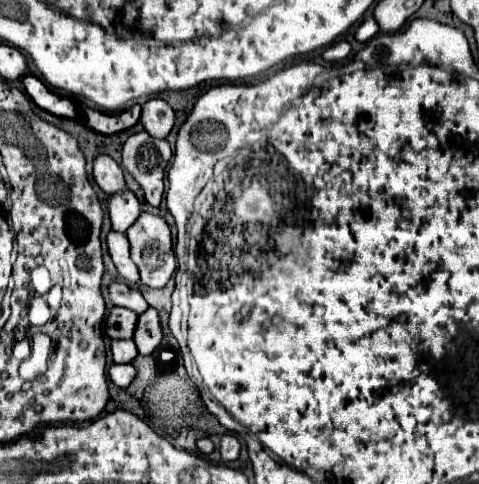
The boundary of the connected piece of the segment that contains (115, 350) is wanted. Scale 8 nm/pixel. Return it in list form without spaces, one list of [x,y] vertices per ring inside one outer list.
[[[112,340],[112,358],[116,364],[130,364],[138,356],[132,340]]]

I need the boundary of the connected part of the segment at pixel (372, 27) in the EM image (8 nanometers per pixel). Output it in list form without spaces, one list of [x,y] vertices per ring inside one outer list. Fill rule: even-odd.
[[[368,18],[368,20],[364,20],[358,28],[356,28],[356,40],[358,42],[368,42],[374,34],[378,34],[378,24],[376,24],[376,20],[374,18]]]

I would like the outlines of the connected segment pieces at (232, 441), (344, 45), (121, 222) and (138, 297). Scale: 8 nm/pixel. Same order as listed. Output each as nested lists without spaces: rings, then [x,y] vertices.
[[[224,434],[220,442],[220,454],[224,460],[236,460],[240,454],[240,442],[232,434]]]
[[[340,40],[322,52],[322,58],[326,62],[340,62],[340,60],[346,60],[348,56],[350,56],[350,44],[346,40]]]
[[[132,190],[110,196],[108,216],[112,220],[112,230],[126,232],[138,220],[138,214],[142,214],[142,206]]]
[[[112,282],[110,284],[110,300],[114,306],[130,308],[136,314],[142,314],[148,310],[148,302],[144,300],[144,296],[136,288],[130,288],[124,282]]]

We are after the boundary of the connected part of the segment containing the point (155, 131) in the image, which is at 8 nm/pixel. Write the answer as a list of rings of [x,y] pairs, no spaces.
[[[150,98],[142,106],[140,122],[144,130],[154,138],[166,138],[174,126],[174,110],[160,98]]]

